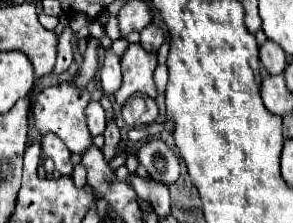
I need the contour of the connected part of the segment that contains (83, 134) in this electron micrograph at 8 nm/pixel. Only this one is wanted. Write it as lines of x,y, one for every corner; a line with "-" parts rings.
63,80
55,86
47,86
31,98
31,114
35,128
39,130
39,134
49,134
49,132
57,134
73,154
83,154
91,146
91,134
85,122
85,108
89,102
91,102
89,90
77,88
75,82

